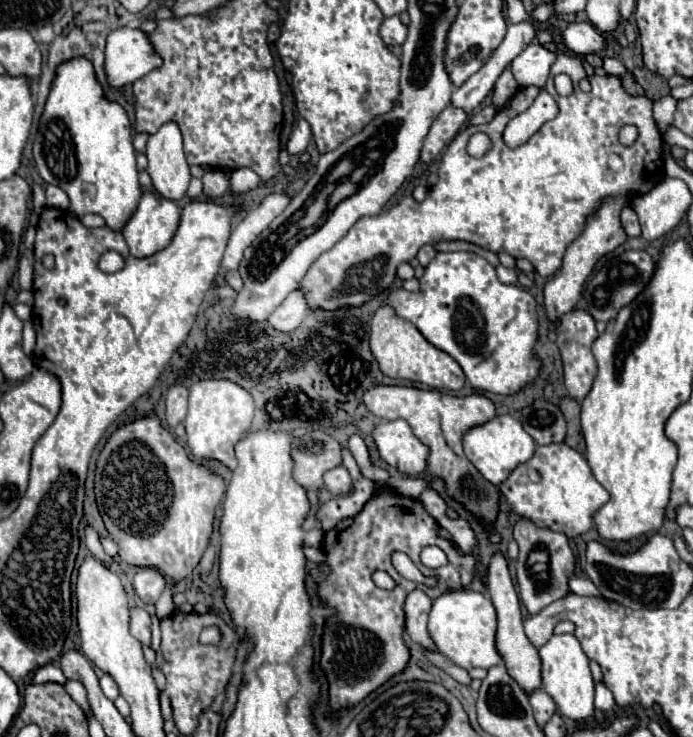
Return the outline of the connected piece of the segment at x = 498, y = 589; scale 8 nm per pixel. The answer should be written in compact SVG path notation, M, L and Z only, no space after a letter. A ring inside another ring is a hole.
M497 552L491 558L491 564L487 568L489 576L489 594L493 600L493 606L497 610L497 638L495 638L495 648L501 654L505 668L509 676L527 692L535 692L541 688L541 658L537 648L529 642L529 638L523 632L523 618L521 618L521 608L519 608L519 598L513 588L509 570L507 570L507 560Z

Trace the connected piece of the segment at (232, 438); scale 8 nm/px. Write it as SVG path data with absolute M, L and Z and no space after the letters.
M203 380L203 382L195 382L189 390L189 414L185 418L185 430L187 430L187 446L191 450L191 454L195 458L205 458L205 460L219 460L221 464L225 464L229 470L235 470L237 462L235 462L235 442L239 442L239 438L243 438L243 434L247 432L256 432L251 430L251 420L253 420L253 412L255 412L255 404L251 394L247 394L247 390L243 390L241 386L235 386L233 382L227 380Z

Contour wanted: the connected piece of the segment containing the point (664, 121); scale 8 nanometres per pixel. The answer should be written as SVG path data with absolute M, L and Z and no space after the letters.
M663 96L659 102L655 102L655 106L653 106L653 118L655 118L655 124L657 124L657 128L659 128L661 134L665 134L667 128L673 124L675 106L677 106L677 100L671 98L671 96Z

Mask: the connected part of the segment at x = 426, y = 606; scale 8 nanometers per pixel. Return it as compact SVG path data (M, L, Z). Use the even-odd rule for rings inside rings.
M413 590L405 600L405 628L415 644L435 650L431 636L427 634L427 616L433 600L423 590Z

